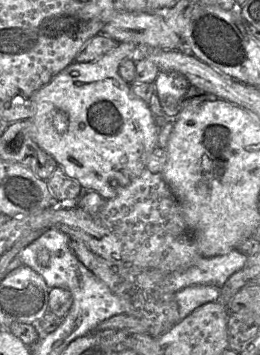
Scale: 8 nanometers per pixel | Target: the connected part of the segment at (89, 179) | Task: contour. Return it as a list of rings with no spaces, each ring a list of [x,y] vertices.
[[[121,42],[118,44],[118,46],[114,50],[112,50],[108,54],[100,57],[99,59],[97,59],[95,61],[92,61],[92,62],[76,62],[76,61],[74,61],[70,65],[68,65],[65,69],[63,69],[58,74],[56,74],[47,84],[45,84],[33,96],[31,96],[29,98],[33,101],[33,103],[35,105],[35,114],[30,119],[28,119],[30,124],[31,124],[31,137],[33,138],[33,140],[37,143],[37,145],[41,149],[43,149],[45,152],[47,152],[49,155],[51,155],[56,160],[58,165],[64,169],[64,171],[66,172],[66,174],[69,177],[77,180],[80,183],[81,187],[85,191],[95,191],[105,200],[110,200],[110,199],[115,198],[126,186],[128,186],[132,181],[134,181],[135,178],[138,177],[146,169],[146,163],[147,163],[148,157],[153,152],[153,150],[157,147],[159,128],[156,126],[156,123],[154,121],[153,115],[151,113],[151,110],[150,110],[148,104],[146,102],[144,102],[142,99],[140,99],[134,95],[134,93],[132,92],[132,89],[131,89],[131,85],[128,84],[127,82],[125,82],[118,73],[119,65],[124,59],[135,59],[135,60],[139,59],[139,58],[137,58],[137,53],[139,52],[139,49],[144,49],[144,48],[139,48],[134,43]]]

